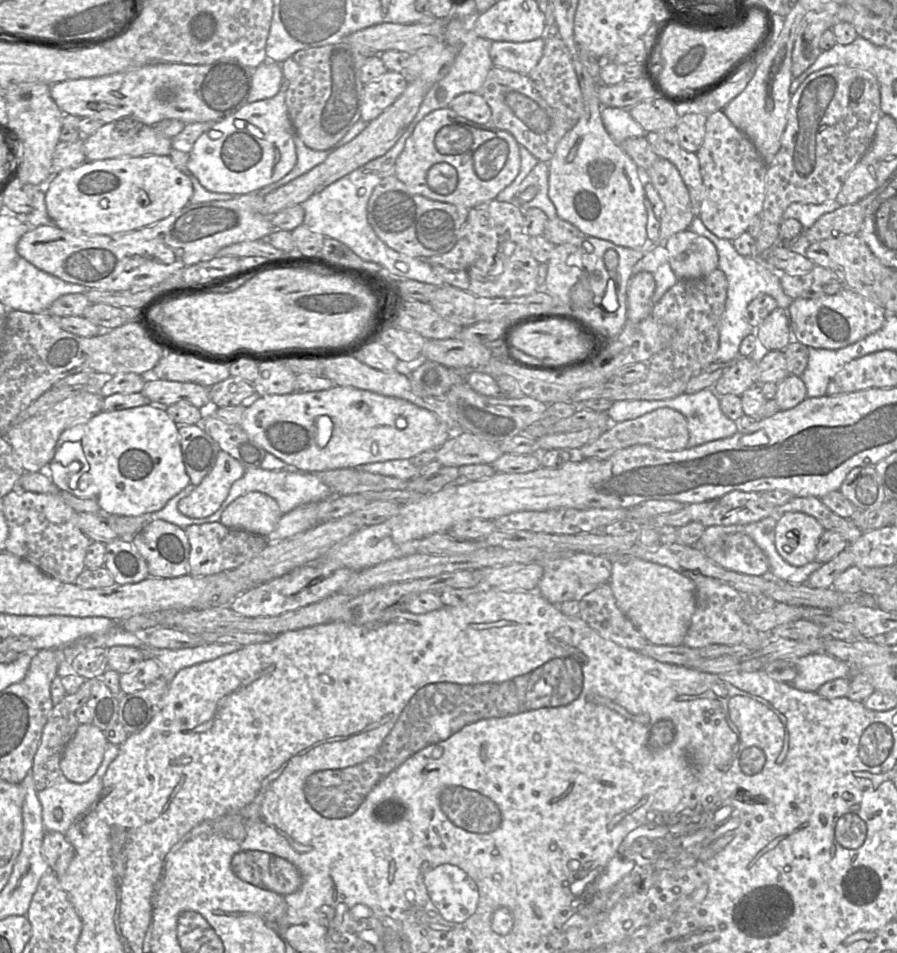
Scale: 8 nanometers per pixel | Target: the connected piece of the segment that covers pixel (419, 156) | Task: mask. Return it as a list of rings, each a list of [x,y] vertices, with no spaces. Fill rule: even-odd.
[[[450,107],[427,114],[405,142],[394,175],[415,194],[471,209],[491,201],[520,171],[519,144],[507,131],[459,116]]]

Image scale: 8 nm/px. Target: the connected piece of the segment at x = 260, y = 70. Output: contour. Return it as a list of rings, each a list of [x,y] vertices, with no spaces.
[[[265,61],[254,70],[248,103],[274,97],[284,82],[282,67],[274,61]]]

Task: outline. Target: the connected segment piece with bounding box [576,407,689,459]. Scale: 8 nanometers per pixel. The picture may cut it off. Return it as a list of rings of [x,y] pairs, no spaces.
[[[664,407],[632,420],[611,423],[598,439],[582,446],[576,452],[576,456],[605,459],[620,449],[637,444],[649,445],[665,451],[678,451],[686,448],[688,440],[689,432],[686,417],[677,410]]]

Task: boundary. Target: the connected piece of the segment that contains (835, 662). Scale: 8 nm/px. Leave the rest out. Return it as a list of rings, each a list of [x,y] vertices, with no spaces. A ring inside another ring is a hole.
[[[826,653],[802,656],[795,663],[798,673],[790,684],[806,692],[817,692],[824,683],[838,678],[850,679],[855,673],[852,666]]]

